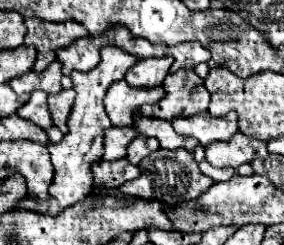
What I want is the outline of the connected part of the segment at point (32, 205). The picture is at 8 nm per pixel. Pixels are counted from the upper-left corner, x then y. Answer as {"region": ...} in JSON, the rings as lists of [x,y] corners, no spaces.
{"region":[[[104,46],[100,50],[100,64],[96,68],[92,68],[90,72],[82,72],[82,74],[72,74],[72,82],[74,82],[74,90],[76,90],[76,102],[72,106],[72,112],[68,116],[68,134],[56,144],[48,144],[50,156],[52,156],[52,164],[54,164],[54,182],[50,184],[50,198],[48,200],[36,200],[26,196],[24,200],[20,200],[20,204],[16,204],[16,208],[26,208],[26,210],[36,210],[42,214],[60,214],[64,208],[82,202],[90,192],[92,192],[92,170],[90,166],[102,158],[104,154],[104,130],[110,128],[110,120],[106,116],[104,110],[104,96],[106,90],[110,88],[112,82],[118,82],[124,78],[126,70],[130,66],[134,66],[138,60],[136,56],[132,56],[130,52],[124,52],[116,46]]]}

